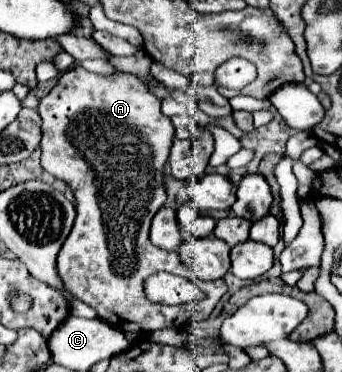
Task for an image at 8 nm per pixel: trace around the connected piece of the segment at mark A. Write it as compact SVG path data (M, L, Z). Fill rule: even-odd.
M83 66L69 68L57 82L57 86L41 98L39 114L43 120L41 140L41 166L45 172L59 180L65 180L77 198L77 218L71 234L63 242L57 256L57 274L65 288L79 300L87 302L101 320L123 332L153 332L161 328L181 326L185 320L205 320L227 292L225 280L203 282L189 272L179 260L177 252L167 252L151 244L149 226L157 210L163 206L167 194L163 186L163 168L169 158L173 142L173 124L161 112L161 100L149 92L149 88L135 76L119 72L111 78L87 72ZM155 272L171 272L195 282L207 296L201 300L201 308L163 310L161 304L151 304L143 292L145 278Z

